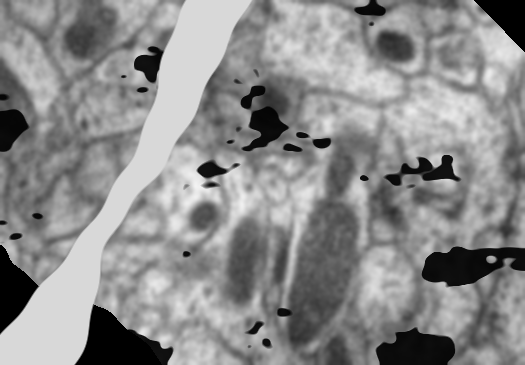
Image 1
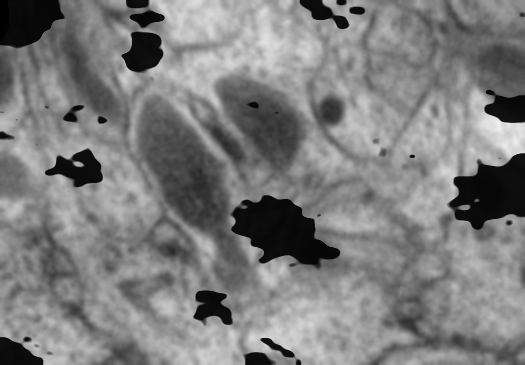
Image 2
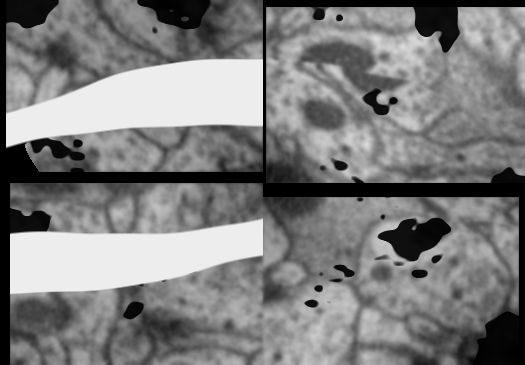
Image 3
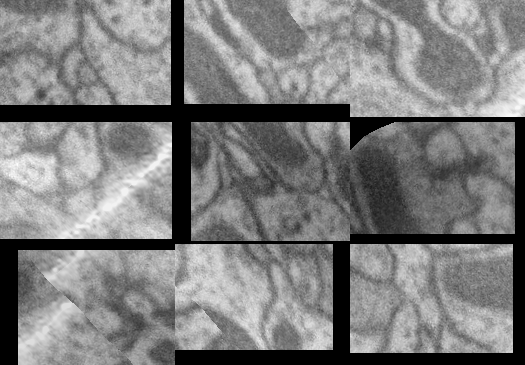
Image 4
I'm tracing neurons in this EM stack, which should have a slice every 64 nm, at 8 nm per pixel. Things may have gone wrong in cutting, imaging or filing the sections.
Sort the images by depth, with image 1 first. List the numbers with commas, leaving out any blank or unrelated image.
1, 2, 4, 3

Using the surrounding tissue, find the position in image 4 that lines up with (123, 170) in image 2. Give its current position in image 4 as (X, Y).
(329, 217)

